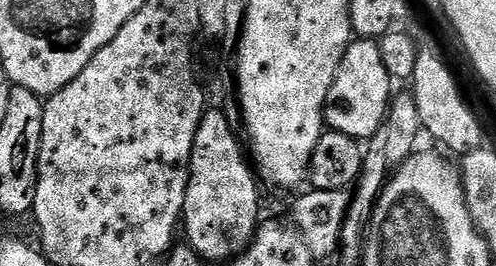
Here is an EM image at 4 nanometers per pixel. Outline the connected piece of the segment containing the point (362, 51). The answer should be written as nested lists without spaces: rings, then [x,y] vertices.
[[[354,39],[341,59],[335,82],[325,103],[325,123],[334,132],[342,132],[358,142],[382,131],[389,111],[391,77],[383,64],[381,46],[375,40]]]

